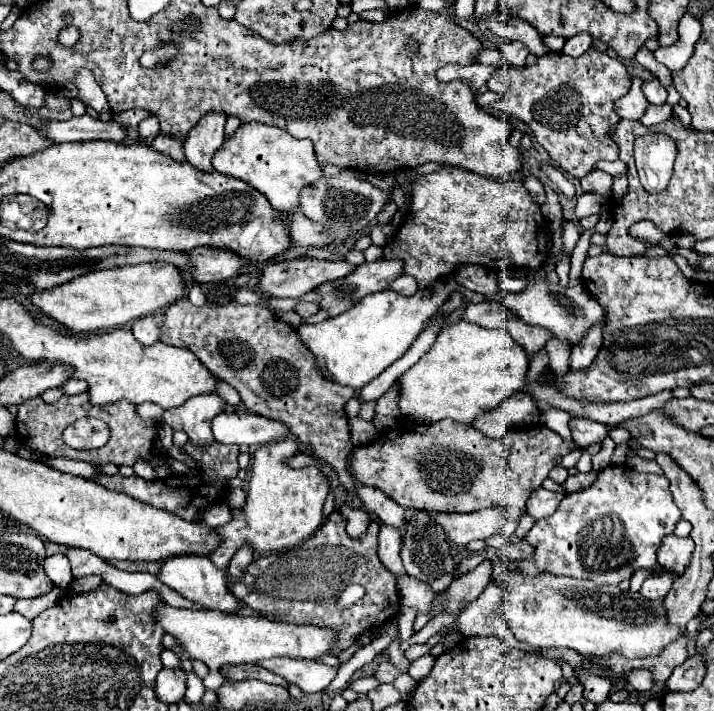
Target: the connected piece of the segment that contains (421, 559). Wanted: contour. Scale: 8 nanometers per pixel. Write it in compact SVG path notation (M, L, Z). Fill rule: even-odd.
M410 510L410 518L406 520L406 536L404 536L404 546L402 546L402 562L406 572L412 578L418 578L426 582L432 592L442 592L450 586L454 580L454 560L450 556L450 542L444 534L444 528L434 522L430 512L424 510Z

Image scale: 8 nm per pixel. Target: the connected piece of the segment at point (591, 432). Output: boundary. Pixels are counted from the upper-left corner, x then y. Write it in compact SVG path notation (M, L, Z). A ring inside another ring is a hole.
M572 418L570 430L572 430L572 440L582 448L594 442L602 442L608 436L608 426L594 422L590 418Z

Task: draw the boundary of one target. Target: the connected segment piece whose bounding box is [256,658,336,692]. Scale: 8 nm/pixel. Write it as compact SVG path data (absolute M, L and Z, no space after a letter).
M268 658L268 662L256 664L294 682L302 692L322 692L336 676L336 668L318 662L304 662L302 658Z

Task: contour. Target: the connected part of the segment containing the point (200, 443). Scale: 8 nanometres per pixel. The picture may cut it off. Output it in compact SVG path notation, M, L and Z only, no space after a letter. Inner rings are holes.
M218 394L196 396L176 410L166 410L162 414L162 420L170 424L174 430L184 430L192 446L206 448L214 442L210 422L218 412L222 412L224 404L226 402Z

